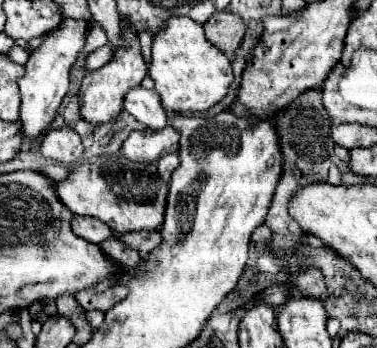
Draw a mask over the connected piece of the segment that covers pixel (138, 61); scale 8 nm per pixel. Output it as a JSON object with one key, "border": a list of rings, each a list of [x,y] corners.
{"border":[[[127,19],[121,21],[121,39],[125,41],[127,47],[117,47],[111,61],[107,65],[103,65],[101,69],[95,71],[87,71],[79,89],[79,97],[81,97],[81,115],[87,123],[91,125],[99,125],[99,123],[107,123],[113,121],[117,117],[117,113],[121,111],[121,97],[125,97],[125,93],[129,91],[129,87],[139,85],[143,81],[143,77],[147,75],[147,63],[141,55],[141,47],[139,47],[139,37],[133,31],[131,23]]]}

